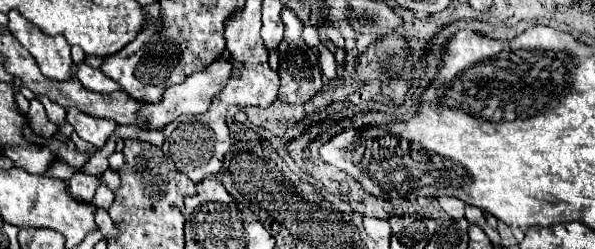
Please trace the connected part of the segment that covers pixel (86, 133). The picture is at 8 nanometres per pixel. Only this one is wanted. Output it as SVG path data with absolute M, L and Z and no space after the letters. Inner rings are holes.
M77 109L67 111L67 121L73 125L73 129L77 131L77 135L81 139L85 139L87 143L95 145L97 149L101 149L107 143L107 139L111 137L111 133L117 127L115 121L89 117L89 115L85 115L85 113L77 111Z

